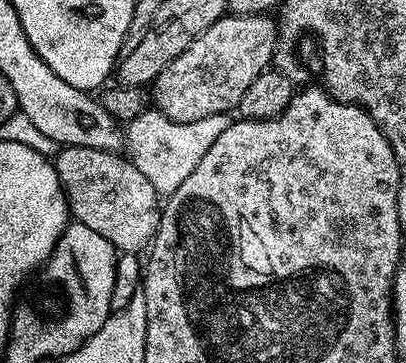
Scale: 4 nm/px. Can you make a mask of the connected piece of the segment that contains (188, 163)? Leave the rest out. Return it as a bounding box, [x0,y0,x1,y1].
[126,109,232,197]

